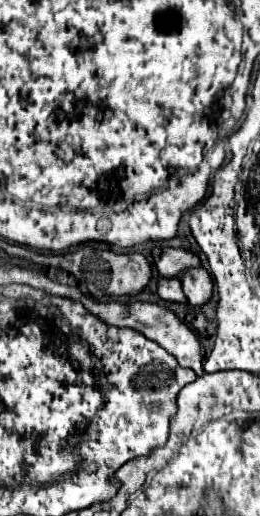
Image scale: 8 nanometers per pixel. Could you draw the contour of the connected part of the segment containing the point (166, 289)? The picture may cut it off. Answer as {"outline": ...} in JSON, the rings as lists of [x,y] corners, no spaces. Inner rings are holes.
{"outline":[[[161,279],[157,291],[159,291],[159,297],[165,299],[165,301],[171,301],[171,303],[187,303],[187,297],[183,293],[183,287],[181,287],[181,281],[179,279],[175,279],[175,281]]]}

